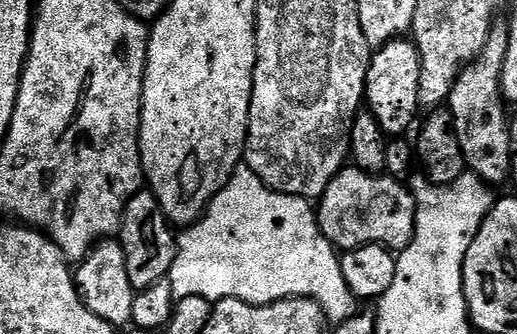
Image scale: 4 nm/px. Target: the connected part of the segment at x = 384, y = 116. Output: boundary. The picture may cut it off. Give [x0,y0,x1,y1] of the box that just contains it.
[364,39,420,139]

